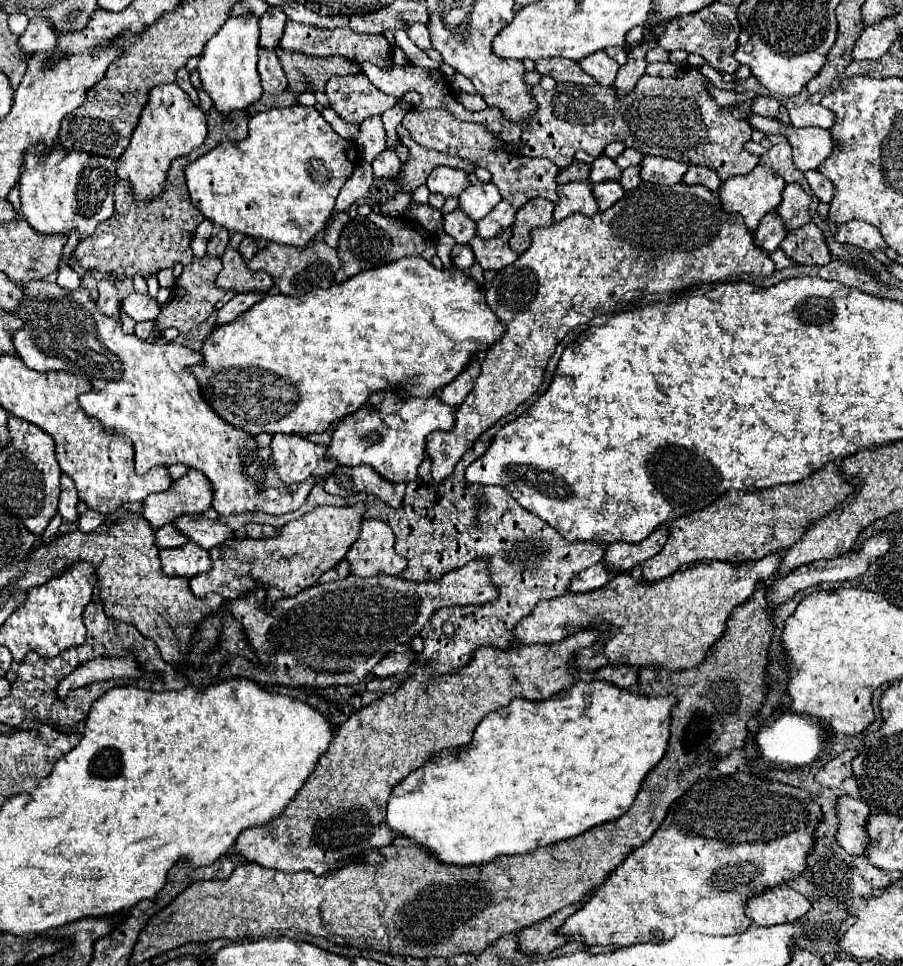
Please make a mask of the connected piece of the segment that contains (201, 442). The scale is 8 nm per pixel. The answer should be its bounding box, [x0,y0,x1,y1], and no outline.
[11,280,321,516]

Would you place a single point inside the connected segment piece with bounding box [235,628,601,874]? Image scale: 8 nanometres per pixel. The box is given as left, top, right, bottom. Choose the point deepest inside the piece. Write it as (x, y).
(340, 811)

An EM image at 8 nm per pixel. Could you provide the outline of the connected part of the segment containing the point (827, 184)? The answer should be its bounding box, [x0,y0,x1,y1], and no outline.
[805,170,835,202]

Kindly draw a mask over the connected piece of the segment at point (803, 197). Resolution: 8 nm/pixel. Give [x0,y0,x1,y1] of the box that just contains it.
[777,184,811,230]

